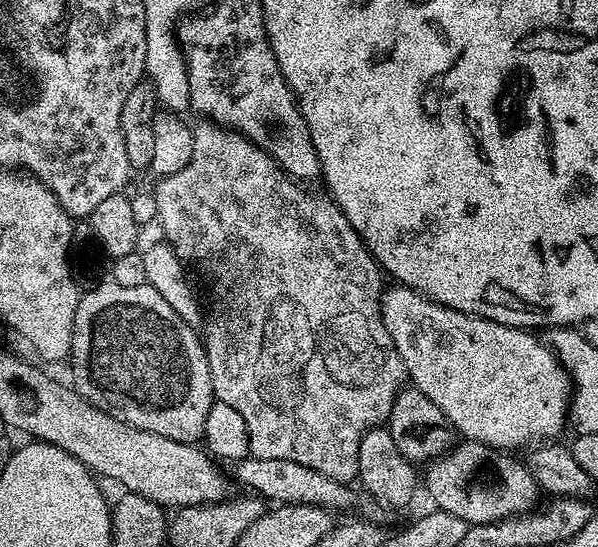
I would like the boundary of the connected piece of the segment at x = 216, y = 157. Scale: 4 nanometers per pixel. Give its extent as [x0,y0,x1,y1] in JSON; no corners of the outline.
[156,123,406,482]

